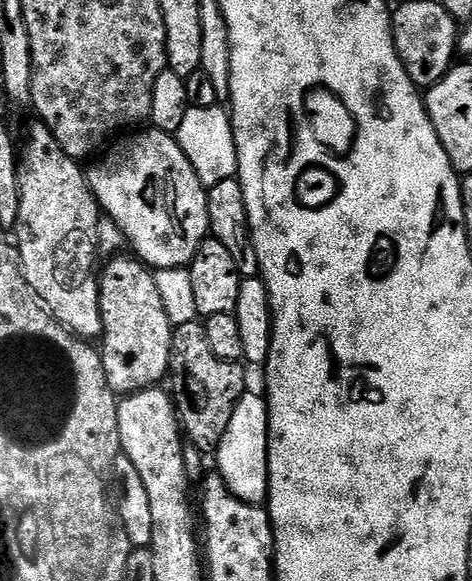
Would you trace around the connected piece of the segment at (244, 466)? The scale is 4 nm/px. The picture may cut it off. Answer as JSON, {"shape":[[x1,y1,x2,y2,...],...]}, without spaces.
{"shape":[[244,393,234,407,232,417,228,421,228,429,220,441,216,458,218,458,217,474,221,475,224,485,240,501,245,503,267,502,270,493,268,481,268,409,266,400,261,394]]}

